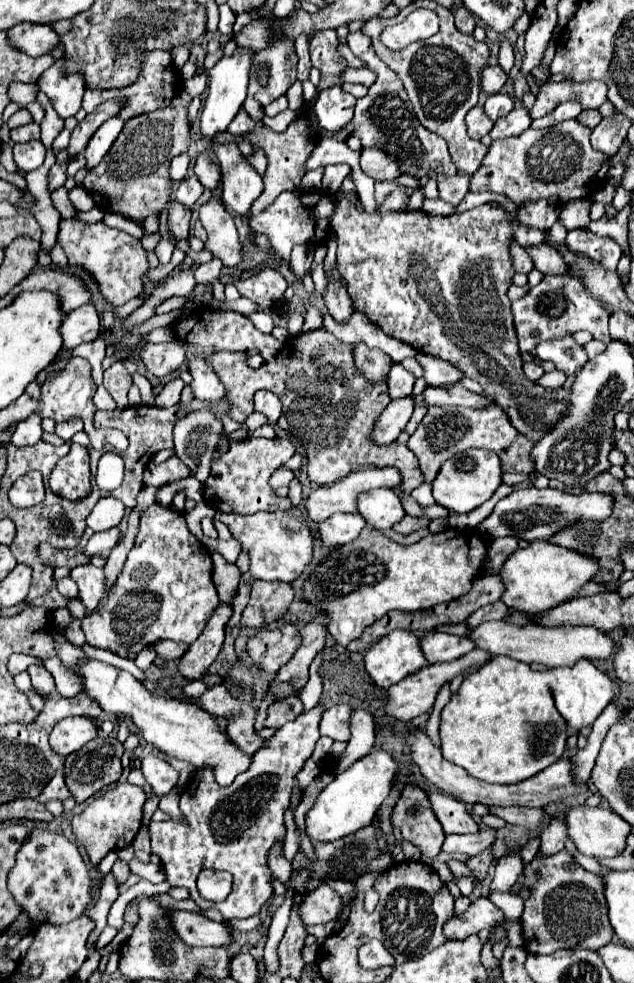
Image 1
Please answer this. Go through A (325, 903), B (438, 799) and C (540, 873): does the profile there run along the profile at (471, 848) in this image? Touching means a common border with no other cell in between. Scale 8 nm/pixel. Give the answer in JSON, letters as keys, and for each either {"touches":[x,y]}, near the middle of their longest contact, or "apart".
{"A":"apart","B":{"touches":[463,833]},"C":"apart"}

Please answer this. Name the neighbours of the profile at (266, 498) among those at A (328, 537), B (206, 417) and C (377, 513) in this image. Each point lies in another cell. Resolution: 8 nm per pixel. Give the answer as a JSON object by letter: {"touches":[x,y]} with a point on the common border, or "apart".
{"A":"apart","B":{"touches":[209,472]},"C":"apart"}

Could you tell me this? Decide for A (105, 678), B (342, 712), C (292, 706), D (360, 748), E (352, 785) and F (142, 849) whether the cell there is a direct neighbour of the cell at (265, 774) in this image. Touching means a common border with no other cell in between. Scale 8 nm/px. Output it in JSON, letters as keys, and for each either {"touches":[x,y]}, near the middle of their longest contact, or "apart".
{"A":{"touches":[235,776]},"B":{"touches":[319,722]},"C":{"touches":[290,721]},"D":"apart","E":"apart","F":{"touches":[150,838]}}

